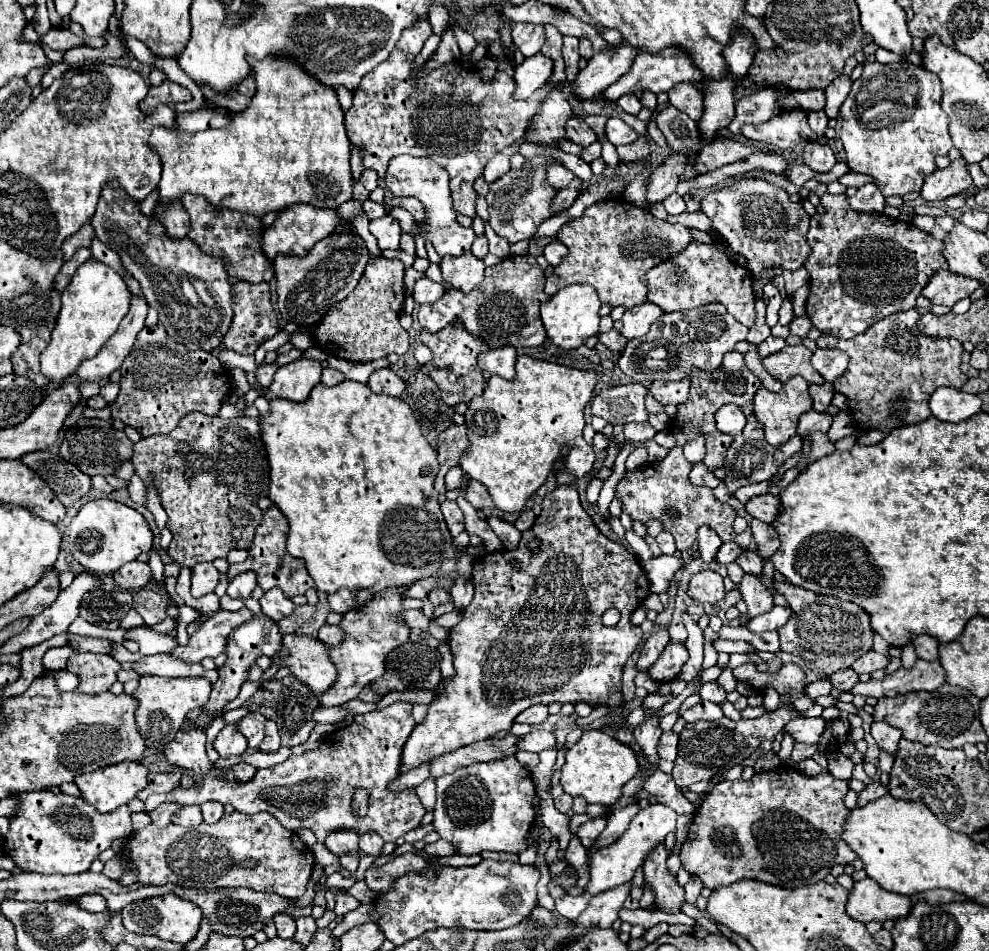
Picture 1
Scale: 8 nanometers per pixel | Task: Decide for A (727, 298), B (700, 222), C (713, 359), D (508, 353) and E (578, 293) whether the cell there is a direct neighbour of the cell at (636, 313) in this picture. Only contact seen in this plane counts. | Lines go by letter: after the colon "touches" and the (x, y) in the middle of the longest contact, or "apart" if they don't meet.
A: touches (655, 304)
B: apart
C: touches (648, 330)
D: apart
E: apart

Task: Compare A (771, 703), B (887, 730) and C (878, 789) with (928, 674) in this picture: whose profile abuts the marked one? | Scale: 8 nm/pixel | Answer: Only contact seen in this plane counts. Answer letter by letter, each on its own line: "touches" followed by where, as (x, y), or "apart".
A: apart
B: apart
C: apart

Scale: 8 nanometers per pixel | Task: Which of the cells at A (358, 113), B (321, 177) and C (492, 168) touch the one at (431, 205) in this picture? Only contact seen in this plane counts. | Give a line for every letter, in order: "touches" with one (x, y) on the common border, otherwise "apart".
A: touches (414, 196)
B: apart
C: apart

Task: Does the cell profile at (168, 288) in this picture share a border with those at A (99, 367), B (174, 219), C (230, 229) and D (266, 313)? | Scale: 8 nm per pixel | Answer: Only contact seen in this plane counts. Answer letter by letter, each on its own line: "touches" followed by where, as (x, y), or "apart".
A: touches (146, 300)
B: touches (176, 238)
C: touches (209, 255)
D: touches (233, 315)

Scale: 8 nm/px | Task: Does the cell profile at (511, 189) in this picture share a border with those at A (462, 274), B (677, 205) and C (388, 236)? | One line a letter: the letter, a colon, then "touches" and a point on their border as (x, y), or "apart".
A: apart
B: apart
C: apart

